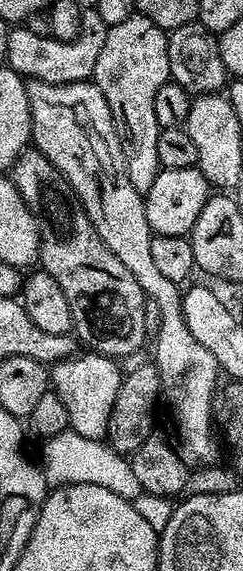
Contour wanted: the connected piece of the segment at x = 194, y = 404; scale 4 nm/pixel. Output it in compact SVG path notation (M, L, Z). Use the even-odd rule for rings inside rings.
M28 80L28 103L31 104L32 144L65 176L65 184L73 190L85 214L91 219L99 239L135 275L148 300L159 307L159 331L152 338L152 364L156 366L163 401L173 408L177 424L179 452L190 467L216 465L222 460L221 445L213 430L213 396L218 396L219 370L215 355L187 331L181 306L182 286L159 275L151 256L154 234L147 223L145 198L127 179L126 157L119 143L110 104L92 81L73 84L51 84Z

